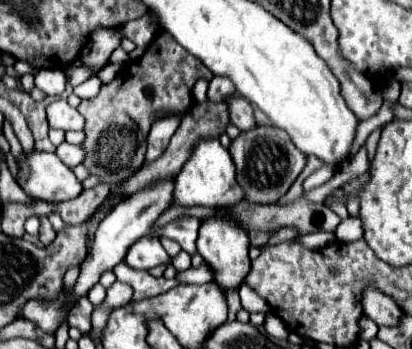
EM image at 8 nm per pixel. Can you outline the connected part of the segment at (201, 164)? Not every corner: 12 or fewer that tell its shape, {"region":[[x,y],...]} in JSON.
{"region":[[200,141],[176,177],[174,203],[244,201],[220,141]]}

